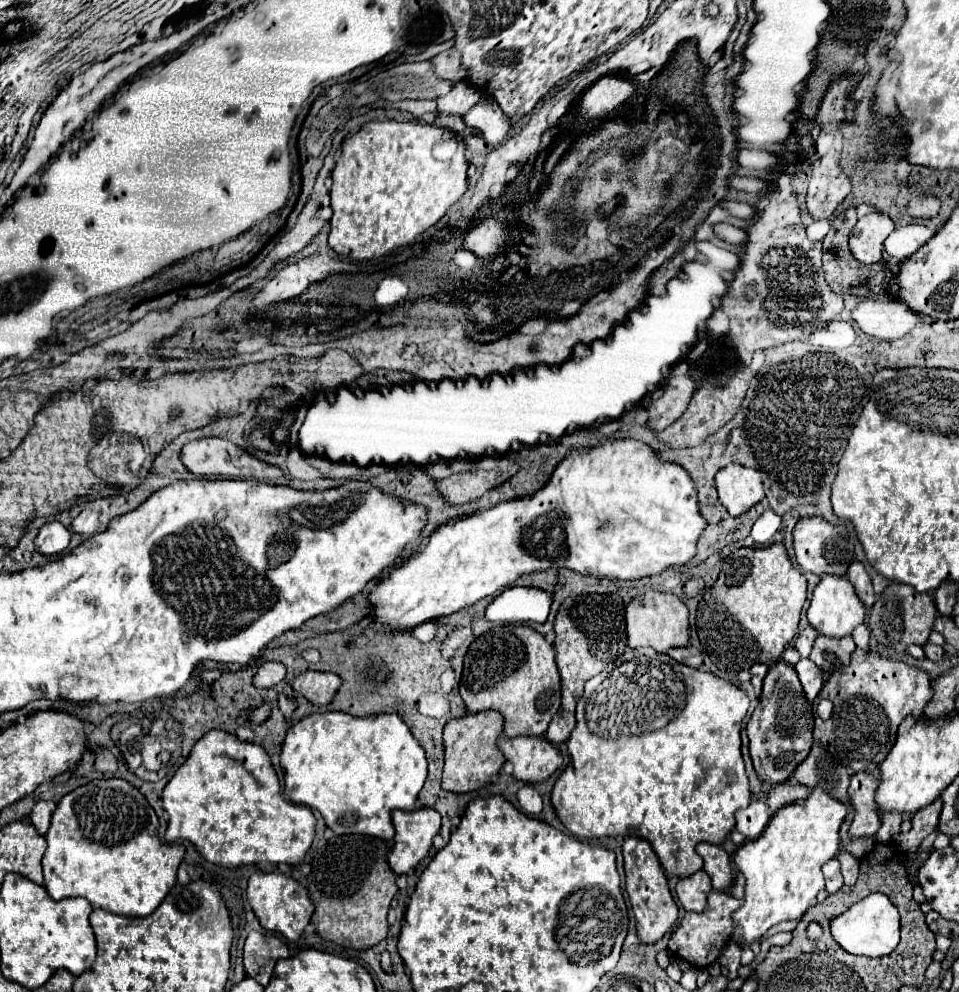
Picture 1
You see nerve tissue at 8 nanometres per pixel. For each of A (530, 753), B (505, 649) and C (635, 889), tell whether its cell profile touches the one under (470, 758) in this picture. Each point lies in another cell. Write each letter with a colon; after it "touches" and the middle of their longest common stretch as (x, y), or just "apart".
A: touches (499, 749)
B: touches (492, 710)
C: apart

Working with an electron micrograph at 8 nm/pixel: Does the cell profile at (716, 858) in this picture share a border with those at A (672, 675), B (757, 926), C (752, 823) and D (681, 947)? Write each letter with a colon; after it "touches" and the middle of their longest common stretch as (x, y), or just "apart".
A: touches (700, 854)
B: touches (732, 864)
C: apart
D: touches (720, 890)

